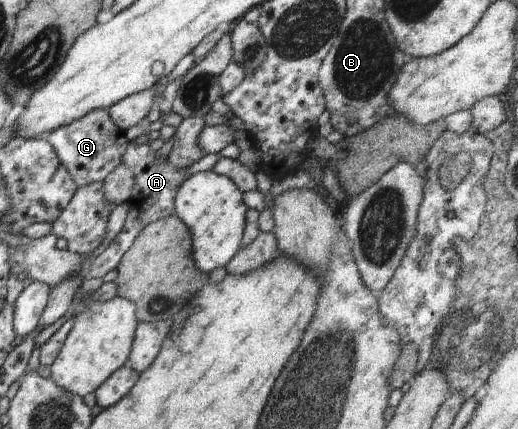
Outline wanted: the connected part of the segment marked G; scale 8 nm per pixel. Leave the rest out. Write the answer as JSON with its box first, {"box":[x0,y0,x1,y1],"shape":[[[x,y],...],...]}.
{"box":[40,108,129,188],"shape":[[[107,108],[87,112],[84,118],[78,118],[66,126],[60,126],[54,132],[40,134],[40,139],[46,140],[54,148],[62,166],[68,170],[77,188],[88,186],[92,182],[103,182],[122,162],[129,142],[125,132],[120,130],[108,116]]]}

